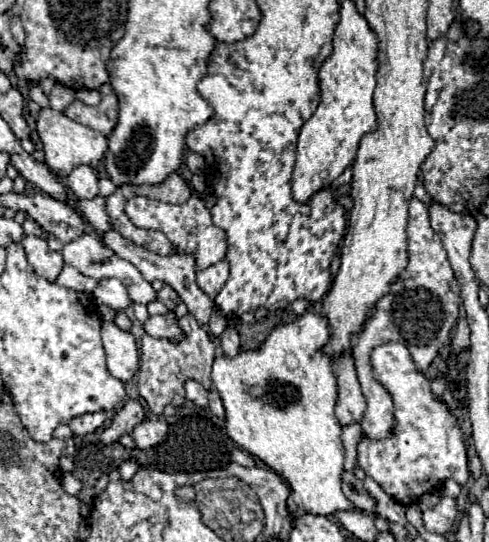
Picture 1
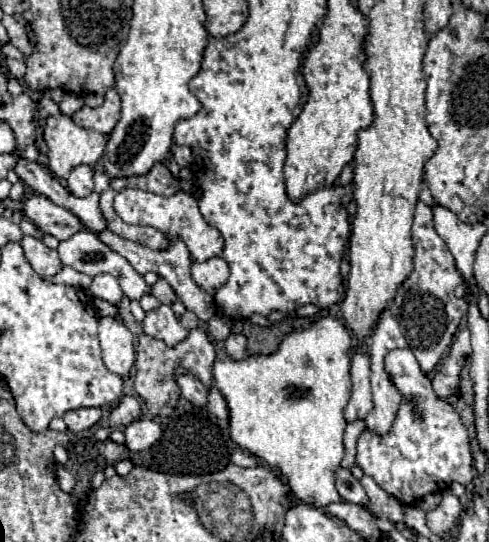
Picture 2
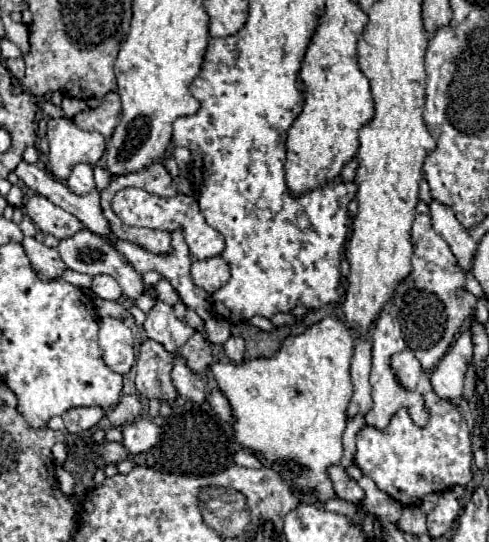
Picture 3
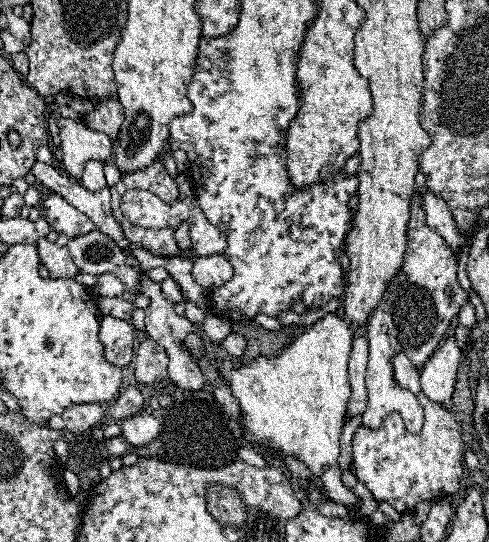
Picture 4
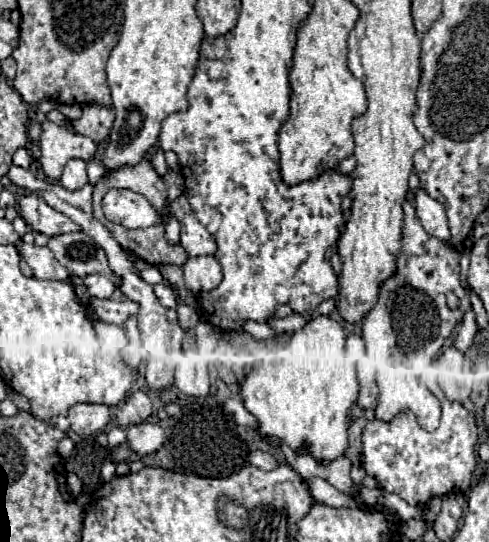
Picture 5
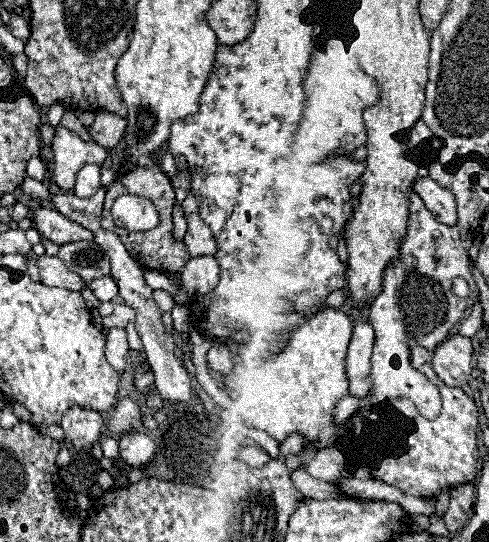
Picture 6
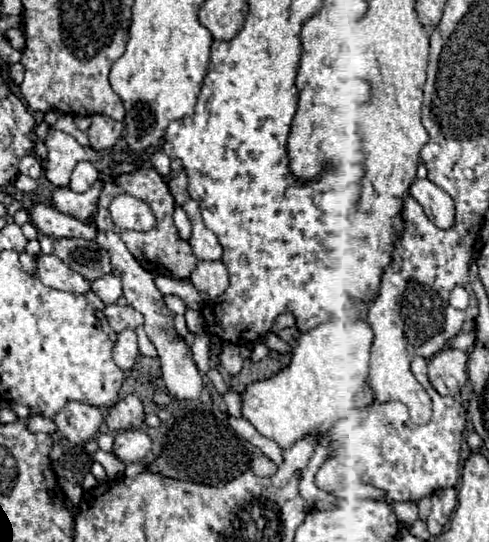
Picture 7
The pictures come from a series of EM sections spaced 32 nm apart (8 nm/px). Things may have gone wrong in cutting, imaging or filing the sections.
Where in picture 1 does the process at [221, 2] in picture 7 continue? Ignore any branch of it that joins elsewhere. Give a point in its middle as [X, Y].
[236, 14]

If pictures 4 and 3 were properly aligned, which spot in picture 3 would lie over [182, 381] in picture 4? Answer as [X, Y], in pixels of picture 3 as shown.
[182, 390]

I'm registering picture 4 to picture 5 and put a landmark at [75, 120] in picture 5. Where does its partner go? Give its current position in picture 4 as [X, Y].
[89, 118]

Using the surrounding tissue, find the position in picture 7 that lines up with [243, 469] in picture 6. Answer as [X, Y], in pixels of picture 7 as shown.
[249, 478]

